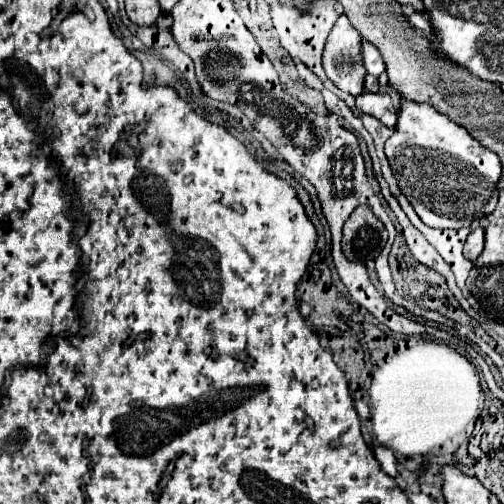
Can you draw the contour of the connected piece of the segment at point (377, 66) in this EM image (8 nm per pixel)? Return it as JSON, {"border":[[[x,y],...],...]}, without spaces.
{"border":[[[365,40],[362,42],[361,50],[363,64],[367,73],[378,78],[386,69],[380,52],[372,43]]]}

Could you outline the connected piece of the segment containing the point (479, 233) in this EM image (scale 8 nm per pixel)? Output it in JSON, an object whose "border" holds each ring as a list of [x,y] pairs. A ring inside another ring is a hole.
{"border":[[[476,227],[464,243],[464,257],[470,261],[476,261],[476,257],[482,253],[482,249],[484,249],[484,229]]]}

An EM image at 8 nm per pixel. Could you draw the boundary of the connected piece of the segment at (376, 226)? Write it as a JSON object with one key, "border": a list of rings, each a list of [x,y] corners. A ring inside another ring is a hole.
{"border":[[[362,205],[352,211],[350,219],[344,225],[342,251],[346,259],[366,263],[380,255],[380,251],[386,245],[386,239],[388,231],[380,223],[380,219],[374,217],[370,207]]]}

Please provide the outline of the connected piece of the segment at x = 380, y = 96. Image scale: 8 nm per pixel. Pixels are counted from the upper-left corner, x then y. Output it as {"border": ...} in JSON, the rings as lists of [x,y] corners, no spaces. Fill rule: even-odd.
{"border":[[[364,91],[362,95],[356,97],[356,107],[362,113],[368,113],[368,115],[380,119],[384,125],[390,125],[394,129],[398,115],[396,115],[396,109],[394,109],[388,93],[368,93],[368,91]]]}

